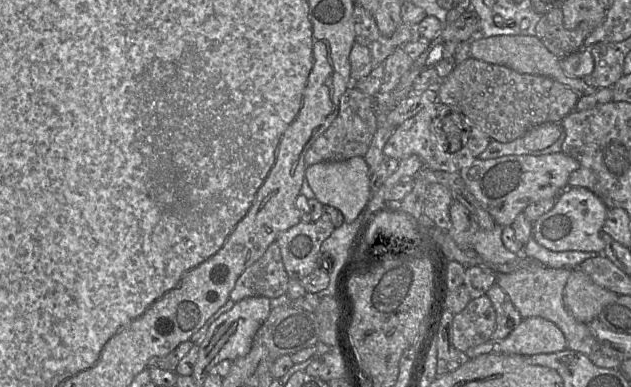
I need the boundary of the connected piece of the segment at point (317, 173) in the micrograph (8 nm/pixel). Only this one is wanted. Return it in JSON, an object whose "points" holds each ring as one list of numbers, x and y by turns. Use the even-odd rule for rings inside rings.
{"points":[[356,156,345,161,321,161,306,167,305,178,316,199,323,205,337,208,346,223,352,223,365,210,372,192,370,172,364,157]]}

